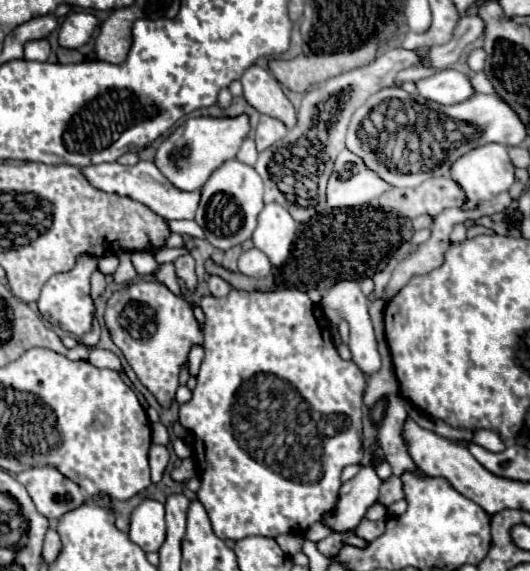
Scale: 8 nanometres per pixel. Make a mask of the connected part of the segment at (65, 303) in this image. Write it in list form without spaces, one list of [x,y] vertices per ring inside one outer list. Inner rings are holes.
[[[83,254],[81,260],[75,262],[73,270],[61,272],[61,274],[55,274],[53,278],[49,278],[41,290],[41,298],[37,300],[41,316],[45,320],[49,320],[51,324],[55,324],[75,336],[87,334],[91,330],[93,314],[95,314],[95,304],[91,300],[91,288],[89,288],[89,276],[95,270],[97,270],[97,258],[93,258],[91,254]]]

